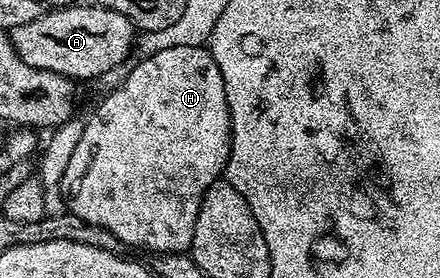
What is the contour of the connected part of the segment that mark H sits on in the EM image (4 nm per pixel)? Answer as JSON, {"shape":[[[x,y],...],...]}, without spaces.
{"shape":[[[174,45],[174,46],[173,46],[173,47],[165,47],[165,51],[157,51],[157,52],[156,52],[156,53],[154,53],[154,54],[153,54],[153,55],[149,55],[149,56],[148,56],[148,57],[144,57],[144,58],[142,58],[142,59],[139,59],[139,60],[136,60],[136,62],[137,62],[137,63],[136,63],[136,65],[135,65],[135,66],[134,66],[134,65],[133,65],[133,64],[132,64],[132,65],[131,65],[131,66],[130,66],[130,68],[128,68],[128,70],[127,70],[127,78],[126,78],[126,79],[124,79],[124,80],[123,80],[123,82],[121,82],[121,83],[120,83],[120,84],[118,84],[118,85],[116,85],[116,86],[114,86],[114,88],[112,88],[112,89],[111,89],[111,90],[110,90],[110,92],[108,92],[108,93],[111,93],[111,94],[109,94],[109,95],[108,95],[108,97],[107,97],[107,98],[105,98],[105,99],[104,99],[104,101],[103,101],[103,102],[101,102],[101,103],[100,103],[100,105],[99,105],[99,106],[97,106],[97,107],[96,107],[96,109],[95,109],[95,110],[93,110],[93,111],[92,111],[92,113],[91,113],[91,118],[89,118],[89,119],[88,119],[88,118],[86,118],[86,120],[84,120],[84,121],[83,121],[83,130],[82,130],[82,131],[81,131],[81,140],[80,140],[80,141],[79,141],[79,142],[78,142],[78,143],[77,143],[77,148],[76,148],[76,149],[74,149],[74,151],[73,151],[73,155],[72,155],[72,156],[71,156],[71,157],[70,157],[70,159],[69,159],[69,167],[65,167],[65,175],[64,175],[64,176],[63,176],[63,195],[64,195],[64,198],[65,198],[65,200],[66,200],[66,203],[67,203],[67,208],[68,208],[68,210],[69,210],[69,212],[71,212],[71,213],[72,213],[72,214],[73,214],[73,215],[81,215],[81,219],[85,219],[85,223],[97,223],[97,227],[105,227],[105,231],[113,231],[113,235],[117,235],[117,239],[121,239],[121,240],[122,240],[122,241],[123,241],[123,244],[124,244],[124,246],[127,246],[127,247],[130,247],[130,248],[131,248],[131,245],[132,245],[132,247],[133,247],[133,248],[135,248],[135,249],[148,249],[148,251],[149,251],[149,252],[148,252],[148,254],[151,254],[151,255],[154,255],[154,254],[156,254],[156,253],[185,253],[185,252],[188,252],[188,250],[190,250],[190,247],[191,247],[191,244],[192,244],[192,243],[193,243],[193,227],[194,227],[194,226],[195,226],[195,224],[196,224],[196,223],[197,223],[197,211],[201,211],[201,199],[202,199],[202,198],[203,198],[203,196],[204,196],[204,195],[205,195],[205,191],[209,191],[209,187],[210,187],[210,186],[211,186],[211,184],[213,184],[213,183],[214,183],[214,181],[217,181],[217,180],[220,180],[220,178],[222,178],[222,177],[223,177],[223,176],[224,176],[224,173],[225,173],[225,170],[226,170],[226,168],[227,168],[227,156],[229,156],[229,154],[230,154],[230,153],[231,153],[231,116],[230,116],[230,115],[229,115],[229,103],[228,103],[228,102],[227,102],[227,100],[226,100],[226,99],[225,99],[225,79],[221,79],[221,67],[217,67],[217,63],[216,63],[216,62],[215,62],[215,60],[214,60],[214,59],[213,59],[213,55],[212,55],[212,54],[211,54],[211,51],[210,51],[210,48],[207,48],[207,47],[204,47],[204,46],[201,46],[201,45],[198,45],[198,46],[197,46],[197,47],[177,47],[177,46],[176,46],[176,45]]]}

